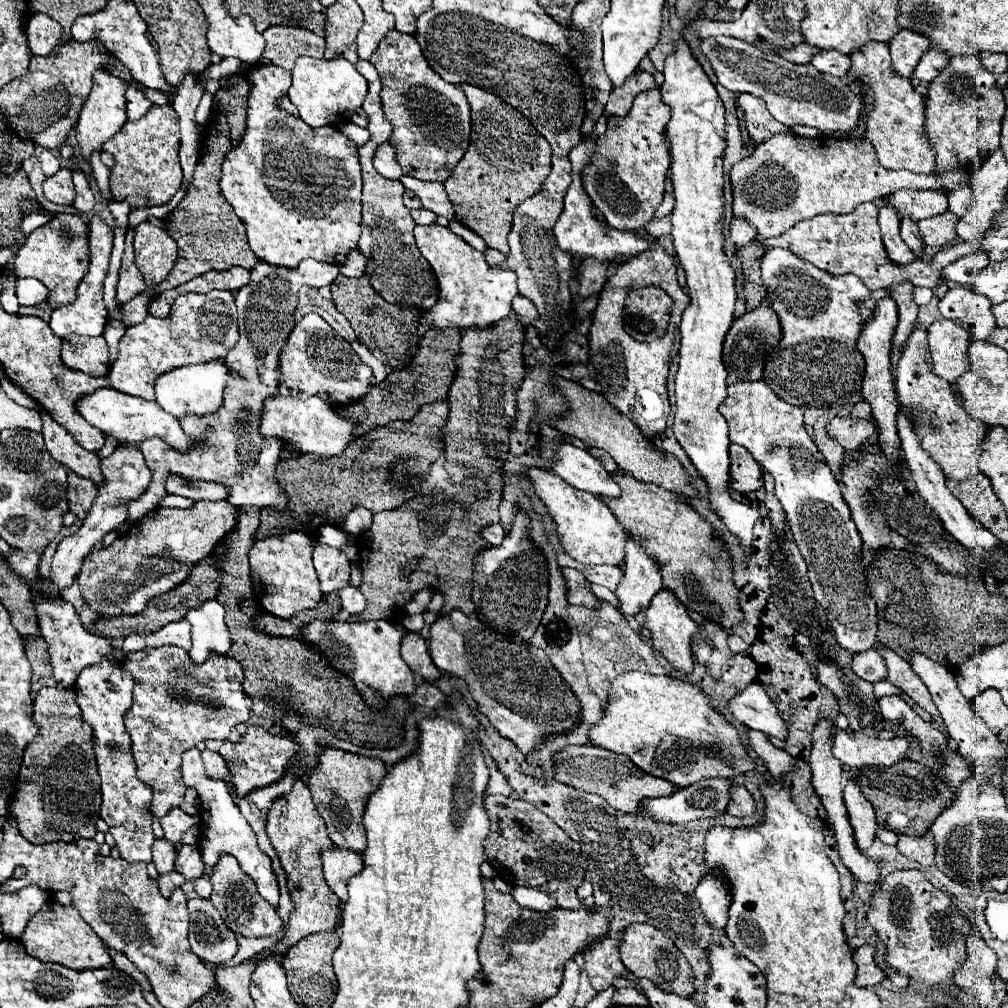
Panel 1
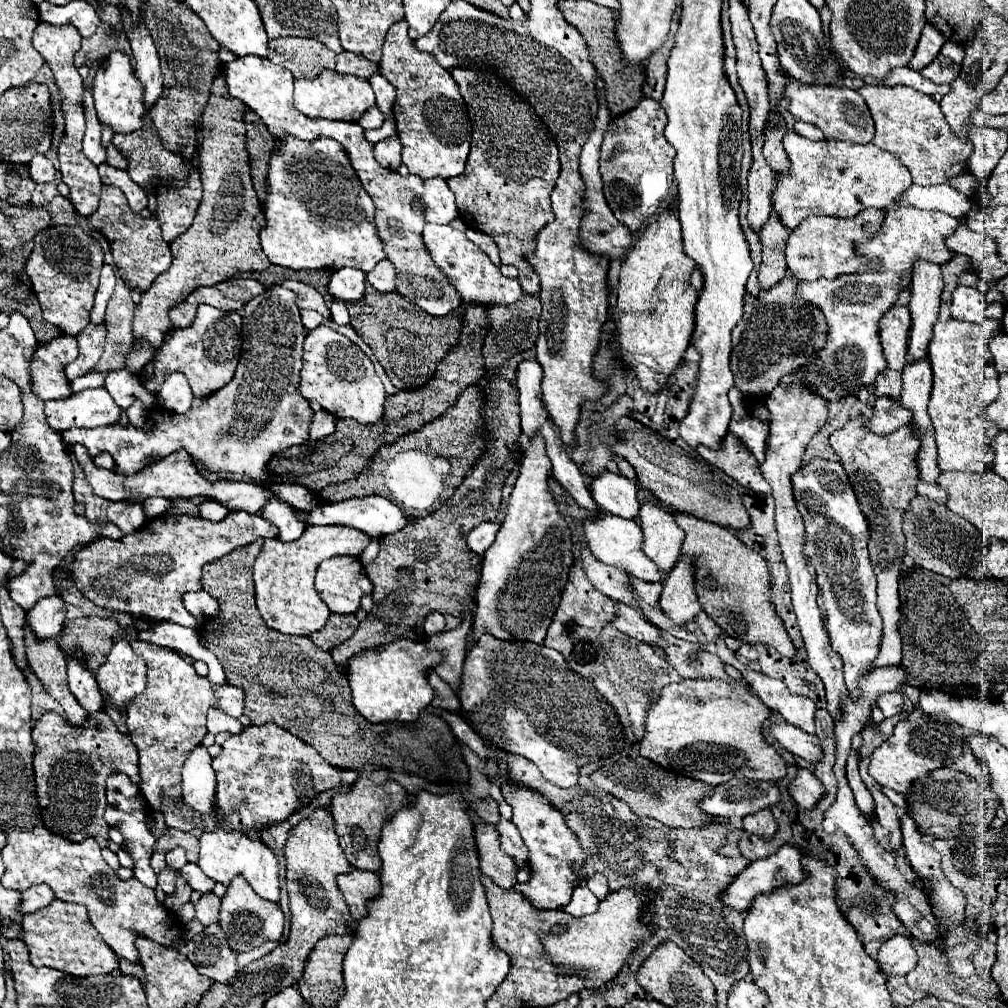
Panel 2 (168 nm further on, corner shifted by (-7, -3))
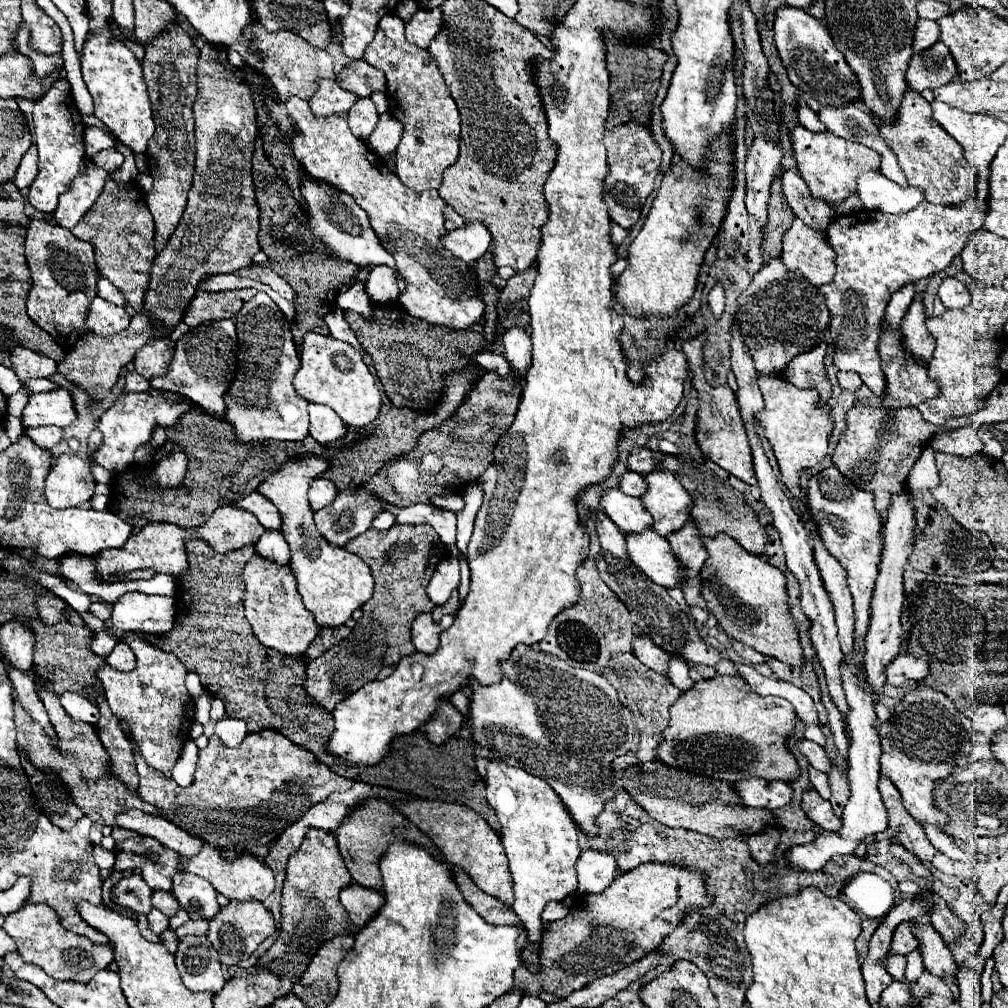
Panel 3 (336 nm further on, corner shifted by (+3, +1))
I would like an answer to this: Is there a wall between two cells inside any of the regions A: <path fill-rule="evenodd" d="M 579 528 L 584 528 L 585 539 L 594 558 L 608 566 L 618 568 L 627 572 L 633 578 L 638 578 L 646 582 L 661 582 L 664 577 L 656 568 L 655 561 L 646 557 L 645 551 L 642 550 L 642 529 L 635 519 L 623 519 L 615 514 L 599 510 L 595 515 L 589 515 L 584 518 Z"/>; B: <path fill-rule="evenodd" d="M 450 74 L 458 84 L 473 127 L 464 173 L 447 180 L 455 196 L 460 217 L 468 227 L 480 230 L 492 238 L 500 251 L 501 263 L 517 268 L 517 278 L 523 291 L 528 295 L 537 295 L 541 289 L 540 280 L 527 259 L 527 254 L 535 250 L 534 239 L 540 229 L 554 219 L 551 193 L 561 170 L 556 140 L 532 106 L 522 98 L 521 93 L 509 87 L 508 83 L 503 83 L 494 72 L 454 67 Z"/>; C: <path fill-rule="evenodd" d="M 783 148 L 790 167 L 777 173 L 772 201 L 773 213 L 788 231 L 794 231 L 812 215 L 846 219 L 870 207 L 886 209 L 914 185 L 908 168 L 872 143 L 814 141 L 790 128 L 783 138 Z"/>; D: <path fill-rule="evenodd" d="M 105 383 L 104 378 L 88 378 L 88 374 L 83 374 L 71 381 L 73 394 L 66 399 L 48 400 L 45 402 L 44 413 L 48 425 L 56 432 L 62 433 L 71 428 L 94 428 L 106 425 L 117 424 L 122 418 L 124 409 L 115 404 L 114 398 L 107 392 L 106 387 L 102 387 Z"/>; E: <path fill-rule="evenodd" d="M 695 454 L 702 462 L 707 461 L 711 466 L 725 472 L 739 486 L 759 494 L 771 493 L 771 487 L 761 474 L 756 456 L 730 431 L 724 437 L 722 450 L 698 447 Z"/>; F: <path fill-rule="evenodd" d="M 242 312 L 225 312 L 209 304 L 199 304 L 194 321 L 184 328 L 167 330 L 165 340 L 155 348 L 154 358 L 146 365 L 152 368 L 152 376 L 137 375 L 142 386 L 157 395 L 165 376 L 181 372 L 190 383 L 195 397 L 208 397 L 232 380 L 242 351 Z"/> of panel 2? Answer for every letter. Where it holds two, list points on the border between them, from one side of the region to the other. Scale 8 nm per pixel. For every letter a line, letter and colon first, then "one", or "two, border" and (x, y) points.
A: one
B: one
C: one
D: two, border (101, 387), (94, 386), (73, 393)
E: one
F: one

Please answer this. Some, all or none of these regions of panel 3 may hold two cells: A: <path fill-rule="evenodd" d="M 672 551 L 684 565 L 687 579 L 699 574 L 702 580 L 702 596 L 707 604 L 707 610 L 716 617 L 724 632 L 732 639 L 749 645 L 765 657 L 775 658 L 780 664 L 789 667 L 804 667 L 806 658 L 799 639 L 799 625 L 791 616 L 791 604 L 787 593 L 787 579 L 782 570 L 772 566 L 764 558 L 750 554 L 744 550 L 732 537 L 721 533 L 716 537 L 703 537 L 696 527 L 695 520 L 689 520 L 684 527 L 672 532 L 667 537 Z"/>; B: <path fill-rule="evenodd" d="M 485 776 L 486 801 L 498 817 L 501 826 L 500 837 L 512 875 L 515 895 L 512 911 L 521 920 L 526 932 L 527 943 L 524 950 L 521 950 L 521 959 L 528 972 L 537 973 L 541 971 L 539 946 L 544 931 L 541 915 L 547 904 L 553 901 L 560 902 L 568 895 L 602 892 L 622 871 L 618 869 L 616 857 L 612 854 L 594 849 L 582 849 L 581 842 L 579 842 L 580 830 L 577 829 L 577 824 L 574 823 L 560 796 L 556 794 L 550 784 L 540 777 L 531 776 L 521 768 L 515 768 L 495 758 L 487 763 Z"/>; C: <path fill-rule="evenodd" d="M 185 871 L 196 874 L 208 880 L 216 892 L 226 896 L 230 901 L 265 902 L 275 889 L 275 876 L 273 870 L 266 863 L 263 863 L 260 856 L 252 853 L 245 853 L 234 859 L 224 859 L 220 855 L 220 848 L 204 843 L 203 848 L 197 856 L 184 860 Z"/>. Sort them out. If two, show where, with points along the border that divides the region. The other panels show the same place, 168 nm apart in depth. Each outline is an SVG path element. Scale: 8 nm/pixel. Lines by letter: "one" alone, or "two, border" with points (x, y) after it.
A: two, border (703, 537), (703, 545), (708, 556), (701, 565), (699, 573)
B: two, border (583, 849), (575, 864), (577, 876), (576, 890), (578, 893)
C: one

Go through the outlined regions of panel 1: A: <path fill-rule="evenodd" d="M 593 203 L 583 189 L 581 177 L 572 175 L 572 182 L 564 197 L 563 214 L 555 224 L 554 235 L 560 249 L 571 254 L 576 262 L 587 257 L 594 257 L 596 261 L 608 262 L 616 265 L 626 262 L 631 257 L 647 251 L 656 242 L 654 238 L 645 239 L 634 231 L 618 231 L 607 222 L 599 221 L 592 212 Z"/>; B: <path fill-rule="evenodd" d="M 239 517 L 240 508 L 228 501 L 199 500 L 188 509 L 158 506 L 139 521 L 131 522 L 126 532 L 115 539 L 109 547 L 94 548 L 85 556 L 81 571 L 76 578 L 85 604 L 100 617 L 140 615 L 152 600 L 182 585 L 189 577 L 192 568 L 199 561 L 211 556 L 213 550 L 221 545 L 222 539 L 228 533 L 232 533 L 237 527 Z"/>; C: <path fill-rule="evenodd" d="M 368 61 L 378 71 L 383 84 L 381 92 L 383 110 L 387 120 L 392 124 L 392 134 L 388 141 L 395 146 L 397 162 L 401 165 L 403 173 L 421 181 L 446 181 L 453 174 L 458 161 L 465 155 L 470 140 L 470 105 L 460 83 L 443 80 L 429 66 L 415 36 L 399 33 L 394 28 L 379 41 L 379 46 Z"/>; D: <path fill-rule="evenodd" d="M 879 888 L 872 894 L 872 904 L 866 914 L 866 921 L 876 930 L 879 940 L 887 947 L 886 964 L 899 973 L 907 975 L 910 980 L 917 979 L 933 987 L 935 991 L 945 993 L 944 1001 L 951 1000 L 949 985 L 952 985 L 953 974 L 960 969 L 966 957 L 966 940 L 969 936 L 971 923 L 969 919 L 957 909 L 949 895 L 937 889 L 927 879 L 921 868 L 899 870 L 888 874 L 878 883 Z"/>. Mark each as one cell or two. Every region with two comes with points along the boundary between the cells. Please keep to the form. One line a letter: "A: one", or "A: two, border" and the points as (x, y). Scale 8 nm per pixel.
A: one
B: one
C: one
D: one

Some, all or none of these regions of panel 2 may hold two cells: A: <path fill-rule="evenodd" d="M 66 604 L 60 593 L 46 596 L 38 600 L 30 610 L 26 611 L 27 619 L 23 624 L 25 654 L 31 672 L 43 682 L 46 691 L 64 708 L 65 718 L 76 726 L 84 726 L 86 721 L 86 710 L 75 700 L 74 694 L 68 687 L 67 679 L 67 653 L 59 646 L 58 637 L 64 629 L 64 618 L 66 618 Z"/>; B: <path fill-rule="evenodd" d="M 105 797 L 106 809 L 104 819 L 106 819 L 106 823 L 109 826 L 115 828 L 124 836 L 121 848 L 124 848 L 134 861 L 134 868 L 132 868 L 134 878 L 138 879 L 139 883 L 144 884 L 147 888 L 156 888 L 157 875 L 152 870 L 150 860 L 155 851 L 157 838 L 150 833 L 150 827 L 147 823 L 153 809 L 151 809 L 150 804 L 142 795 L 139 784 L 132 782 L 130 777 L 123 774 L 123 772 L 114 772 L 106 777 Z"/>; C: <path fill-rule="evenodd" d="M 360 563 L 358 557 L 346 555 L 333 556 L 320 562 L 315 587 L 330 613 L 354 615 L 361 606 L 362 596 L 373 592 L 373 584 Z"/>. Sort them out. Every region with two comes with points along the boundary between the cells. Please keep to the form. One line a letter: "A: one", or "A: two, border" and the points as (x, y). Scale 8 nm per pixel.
A: two, border (26, 620), (26, 625), (39, 638), (57, 639)
B: one
C: one

